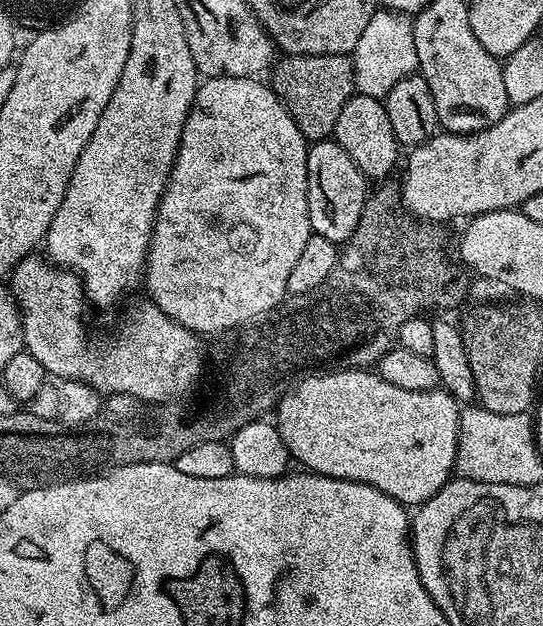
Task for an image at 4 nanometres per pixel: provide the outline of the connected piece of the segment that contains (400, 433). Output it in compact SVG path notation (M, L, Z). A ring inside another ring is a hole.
M363 368L360 370L332 370L329 372L315 372L303 377L287 394L282 395L276 407L276 425L284 444L288 448L291 459L295 463L299 462L299 467L305 468L311 474L323 474L329 478L339 478L340 480L352 480L353 482L363 482L369 486L375 486L380 492L392 496L396 501L401 502L407 508L417 508L432 496L440 492L440 488L450 481L455 473L454 461L458 455L458 429L460 428L460 403L445 388L435 388L416 392L408 388L396 388L396 384L388 384L376 372Z

